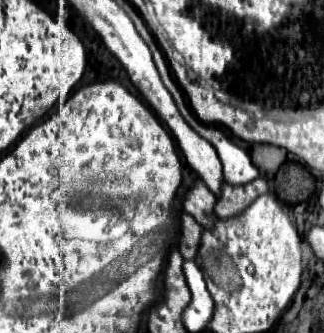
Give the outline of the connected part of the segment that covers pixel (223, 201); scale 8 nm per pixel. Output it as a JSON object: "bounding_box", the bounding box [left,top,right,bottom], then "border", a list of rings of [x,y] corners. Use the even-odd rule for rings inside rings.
{"bounding_box":[215,177,269,219],"border":[[[257,177],[255,181],[251,181],[247,185],[229,185],[227,181],[223,181],[221,193],[215,203],[215,213],[221,219],[233,217],[241,209],[245,209],[251,201],[255,201],[255,197],[259,197],[261,193],[267,193],[267,189],[269,187],[267,187],[265,177]]]}

